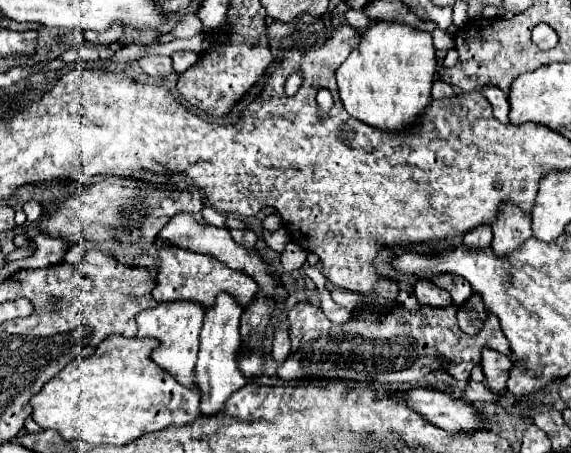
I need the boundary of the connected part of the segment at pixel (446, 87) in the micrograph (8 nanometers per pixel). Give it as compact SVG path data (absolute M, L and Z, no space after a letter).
M435 80L433 84L433 100L445 100L445 98L453 98L455 90L451 84L443 82L443 80Z

